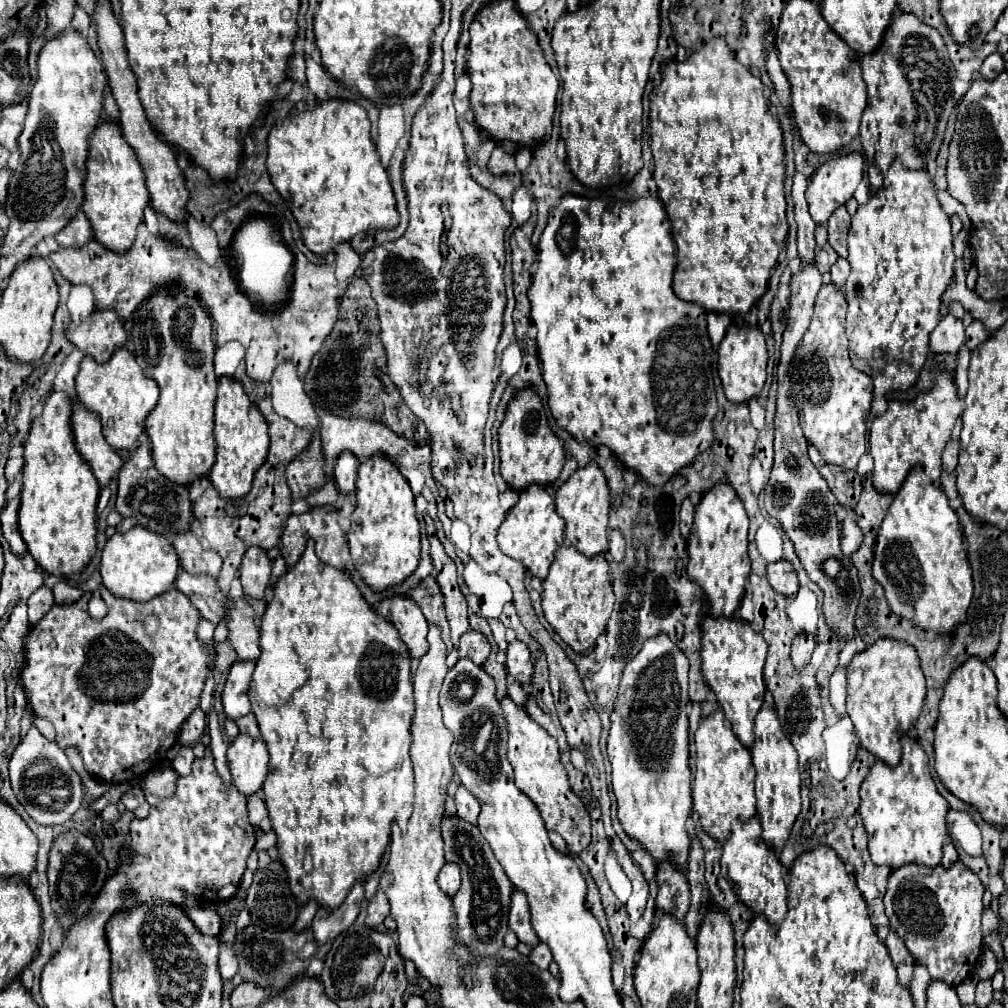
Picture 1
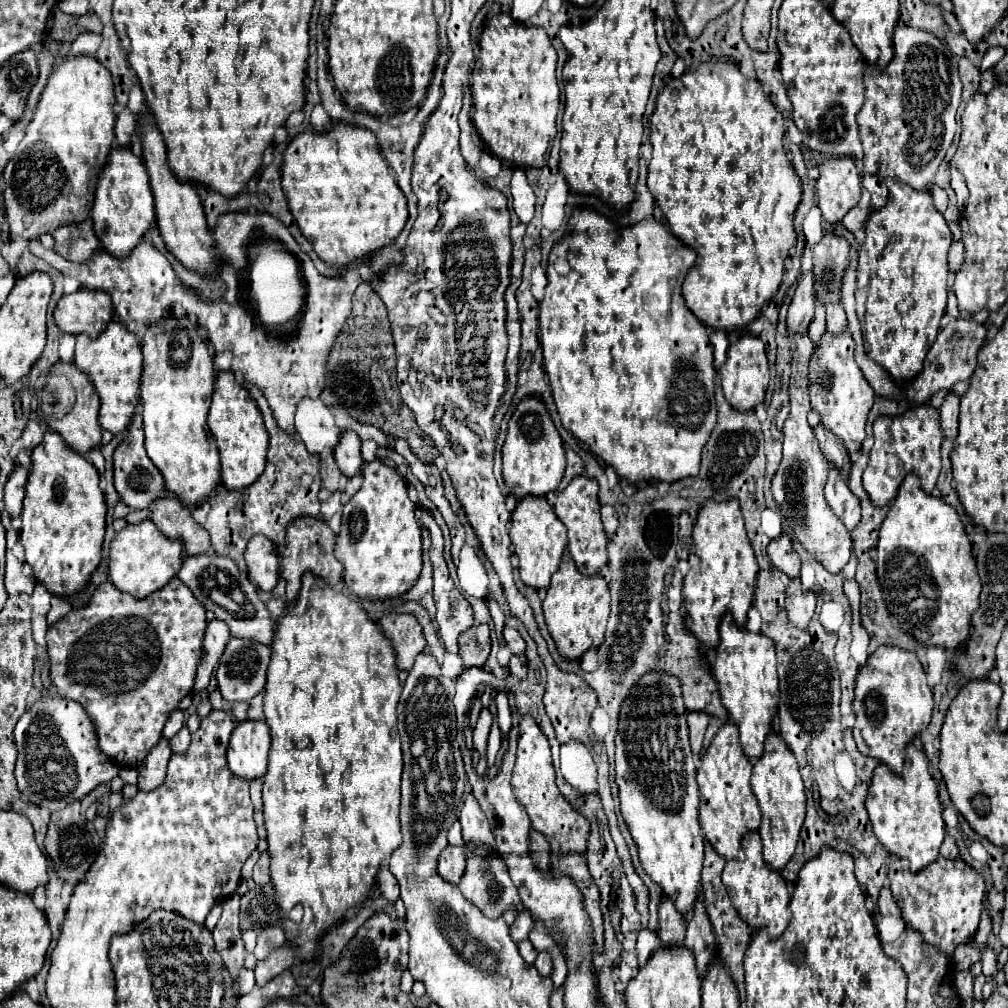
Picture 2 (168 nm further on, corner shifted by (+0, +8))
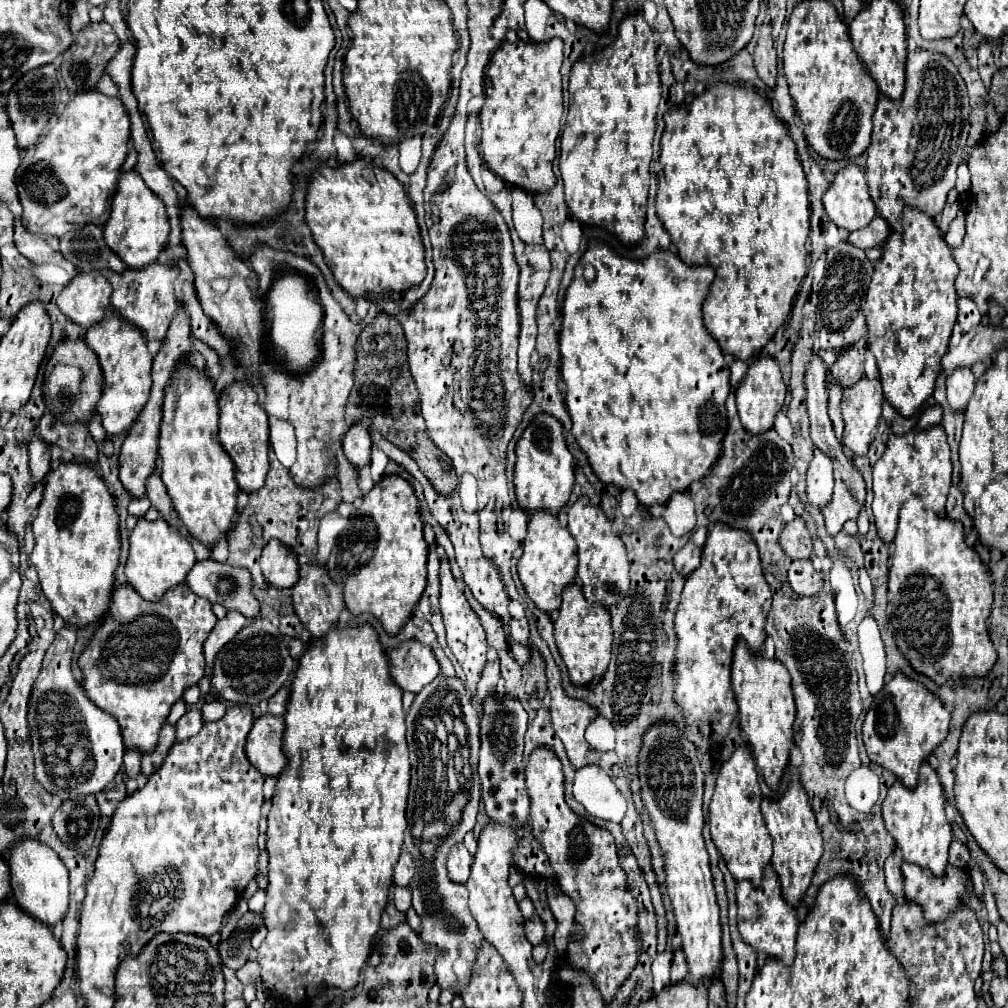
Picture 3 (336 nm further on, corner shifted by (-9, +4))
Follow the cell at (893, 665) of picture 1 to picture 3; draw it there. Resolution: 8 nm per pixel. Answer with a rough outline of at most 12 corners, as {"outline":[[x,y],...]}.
{"outline":[[896,672],[872,698],[862,740],[872,762],[914,788],[950,712]]}

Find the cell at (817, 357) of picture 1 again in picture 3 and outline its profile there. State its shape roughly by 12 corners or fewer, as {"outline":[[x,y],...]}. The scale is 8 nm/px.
{"outline":[[880,378],[842,392],[844,446],[866,454],[876,436]]}

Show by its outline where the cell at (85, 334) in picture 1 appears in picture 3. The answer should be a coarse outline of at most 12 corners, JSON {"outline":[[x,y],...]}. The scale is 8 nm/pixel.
{"outline":[[80,272],[58,296],[68,320],[90,328],[110,312],[112,286]]}

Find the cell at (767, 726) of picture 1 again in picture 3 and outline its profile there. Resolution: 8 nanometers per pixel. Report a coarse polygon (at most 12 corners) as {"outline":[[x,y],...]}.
{"outline":[[806,788],[762,800],[772,866],[798,904],[822,856]]}

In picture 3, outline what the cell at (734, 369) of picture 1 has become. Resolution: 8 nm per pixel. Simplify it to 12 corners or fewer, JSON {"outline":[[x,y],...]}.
{"outline":[[772,356],[756,358],[736,388],[748,432],[772,428],[786,386]]}

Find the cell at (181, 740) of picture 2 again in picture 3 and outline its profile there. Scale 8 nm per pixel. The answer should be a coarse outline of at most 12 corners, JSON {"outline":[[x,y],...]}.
{"outline":[[188,710],[176,724],[176,738],[188,740],[202,728],[202,714]]}

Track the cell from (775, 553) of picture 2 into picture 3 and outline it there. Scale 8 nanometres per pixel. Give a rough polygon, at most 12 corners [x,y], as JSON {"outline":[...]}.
{"outline":[[800,518],[784,526],[780,546],[790,560],[810,560],[812,542]]}

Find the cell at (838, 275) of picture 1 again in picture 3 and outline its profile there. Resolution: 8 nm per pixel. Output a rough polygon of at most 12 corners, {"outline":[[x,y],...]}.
{"outline":[[866,342],[840,350],[826,372],[834,382],[850,386],[864,376]]}

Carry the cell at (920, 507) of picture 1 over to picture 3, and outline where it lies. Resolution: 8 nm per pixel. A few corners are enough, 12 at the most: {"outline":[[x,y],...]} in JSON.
{"outline":[[912,496],[890,626],[936,684],[996,662],[988,568]]}

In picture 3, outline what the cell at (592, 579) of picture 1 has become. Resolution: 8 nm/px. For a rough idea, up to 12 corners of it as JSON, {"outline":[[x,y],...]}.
{"outline":[[578,584],[554,620],[560,656],[576,686],[606,672],[610,612]]}

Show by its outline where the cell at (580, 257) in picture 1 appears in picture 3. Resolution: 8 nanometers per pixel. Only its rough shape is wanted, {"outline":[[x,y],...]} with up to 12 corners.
{"outline":[[590,240],[560,372],[602,482],[666,504],[728,428],[714,270]]}

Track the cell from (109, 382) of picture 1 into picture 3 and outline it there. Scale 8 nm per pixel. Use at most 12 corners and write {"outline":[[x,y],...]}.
{"outline":[[118,314],[88,328],[110,436],[128,432],[148,402],[152,356]]}

